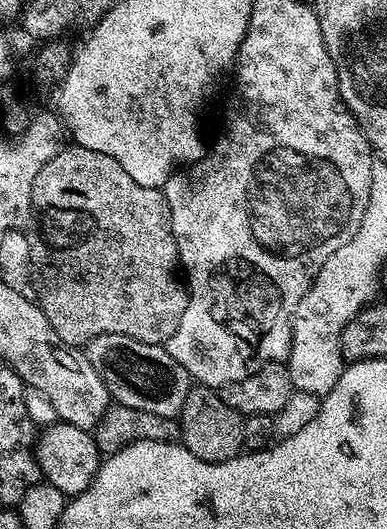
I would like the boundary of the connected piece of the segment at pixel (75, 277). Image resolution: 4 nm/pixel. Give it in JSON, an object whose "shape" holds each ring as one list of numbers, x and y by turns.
{"shape":[[69,143,69,148,61,147,56,156,46,162,44,168,34,178,31,215,36,222,36,236,31,237,32,262,34,276,40,279,40,296,38,303,46,314,50,326,54,326,54,334,62,338,62,342,73,346,83,346,90,342,90,338,98,338,98,334,126,334,135,340,141,340,147,344,164,344,178,330,178,322,182,322,182,314,186,314,188,305,188,290,183,283,176,281,176,268,178,272,178,253,176,251,176,239,172,233,172,215,168,209,165,198,158,198,159,188,134,186,134,178,110,158,110,154,98,154,98,150,86,150,80,144]]}

